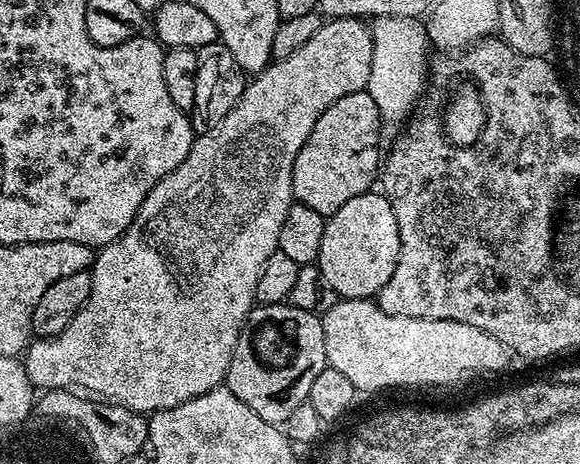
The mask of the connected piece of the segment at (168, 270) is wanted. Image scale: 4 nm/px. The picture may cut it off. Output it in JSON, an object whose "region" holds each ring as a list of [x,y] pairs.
{"region":[[[342,16],[329,19],[321,23],[318,34],[303,44],[290,58],[273,60],[262,71],[255,73],[245,83],[242,98],[234,102],[234,110],[222,118],[222,122],[212,132],[196,136],[190,146],[190,154],[182,158],[182,162],[166,178],[162,178],[146,194],[138,214],[130,222],[130,226],[114,242],[103,245],[95,253],[91,266],[92,289],[90,298],[74,314],[70,326],[62,330],[62,334],[41,336],[33,339],[27,345],[26,355],[23,357],[25,370],[29,374],[30,382],[37,389],[67,388],[69,390],[83,390],[88,394],[95,394],[114,404],[121,404],[130,410],[141,414],[161,412],[167,408],[188,402],[198,394],[206,394],[210,390],[221,387],[225,383],[230,358],[234,354],[234,346],[240,337],[240,328],[245,318],[256,304],[258,278],[262,278],[262,266],[266,266],[266,258],[278,250],[278,233],[282,231],[282,222],[286,218],[286,210],[294,202],[292,199],[292,171],[294,158],[298,158],[298,150],[306,146],[306,138],[310,138],[310,130],[314,130],[314,122],[322,118],[322,114],[338,98],[346,98],[346,94],[363,92],[370,82],[370,62],[372,61],[372,30],[363,19],[355,16]]]}

